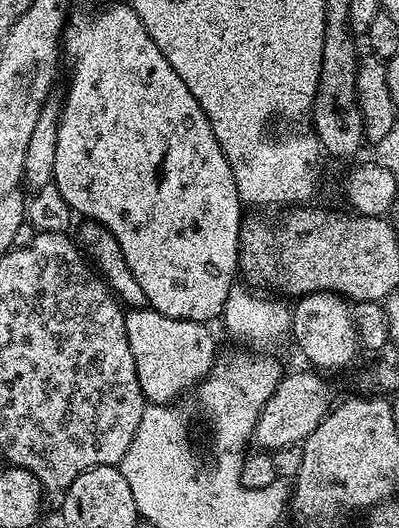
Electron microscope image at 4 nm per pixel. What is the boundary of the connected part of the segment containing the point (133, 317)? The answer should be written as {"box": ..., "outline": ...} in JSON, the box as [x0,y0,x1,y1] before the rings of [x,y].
{"box":[124,307,218,404],"outline":[[[148,307],[129,310],[124,316],[126,341],[134,353],[138,385],[149,404],[171,404],[183,391],[191,392],[210,373],[218,358],[212,327],[198,321],[166,317]]]}

